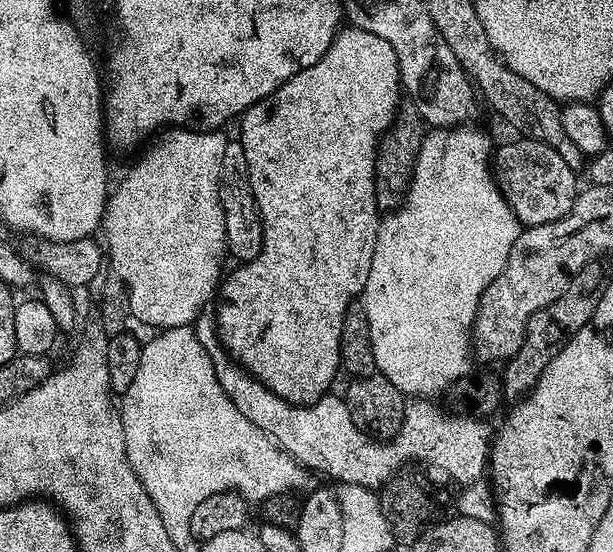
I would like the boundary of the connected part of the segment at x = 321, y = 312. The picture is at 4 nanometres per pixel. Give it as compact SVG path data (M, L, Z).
M343 27L336 32L329 51L325 51L325 55L321 55L321 59L317 59L313 67L297 71L297 75L281 83L281 87L277 87L273 95L253 103L253 107L246 109L243 116L238 118L237 140L245 147L247 174L251 176L251 190L259 202L259 214L263 220L263 242L261 251L252 261L236 264L234 266L236 269L222 278L217 289L219 306L213 309L213 316L222 348L227 350L231 360L290 405L311 405L314 401L328 396L330 389L327 388L334 383L335 376L341 373L339 360L341 323L347 308L362 294L365 279L369 279L369 267L373 267L373 247L377 243L377 231L381 220L381 212L374 201L375 155L379 141L393 125L397 110L400 108L399 93L401 97L397 55L393 55L393 47L389 47L389 43L381 39L381 35L373 35L373 31Z

